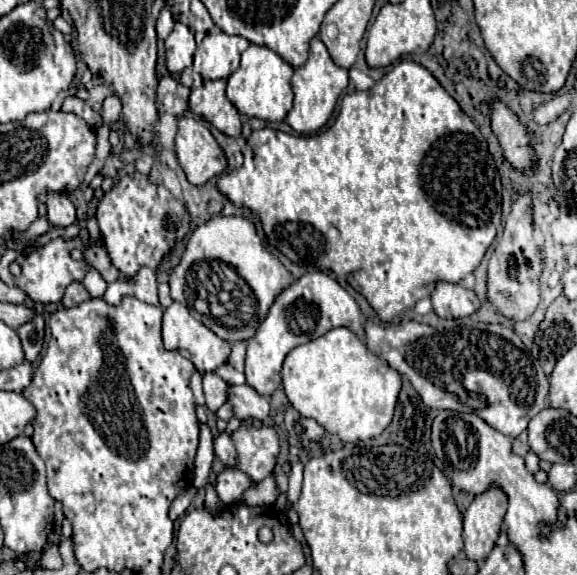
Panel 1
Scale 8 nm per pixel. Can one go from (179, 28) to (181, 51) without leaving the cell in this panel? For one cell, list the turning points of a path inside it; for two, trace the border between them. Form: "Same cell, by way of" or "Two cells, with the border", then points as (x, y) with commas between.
Same cell, by way of (183, 40)

